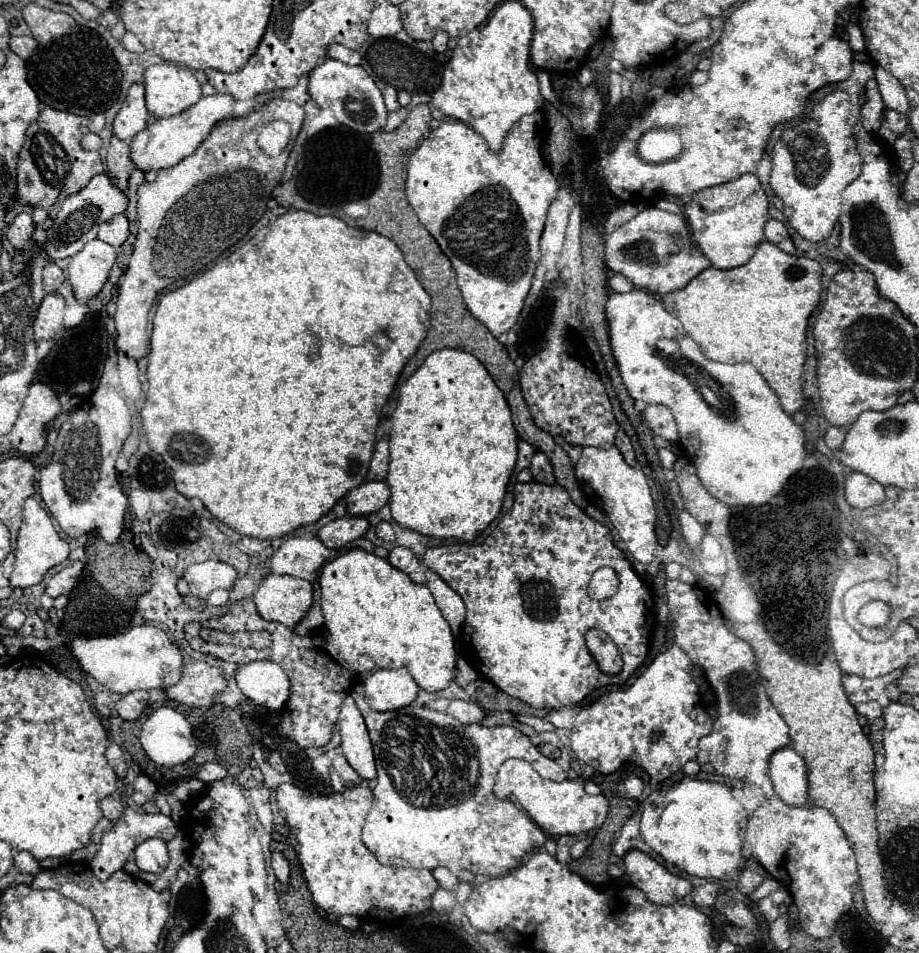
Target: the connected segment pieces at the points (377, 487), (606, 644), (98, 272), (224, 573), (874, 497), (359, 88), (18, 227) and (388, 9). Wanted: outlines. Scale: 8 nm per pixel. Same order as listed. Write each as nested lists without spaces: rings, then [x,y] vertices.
[[[369,481],[347,493],[345,511],[355,517],[365,517],[369,513],[379,511],[387,503],[387,499],[389,487],[385,485],[385,481]]]
[[[589,629],[585,633],[585,645],[587,645],[587,651],[595,659],[601,673],[605,673],[605,675],[619,675],[621,673],[621,669],[623,669],[621,653],[607,633],[603,633],[599,629]]]
[[[99,239],[89,241],[83,251],[73,255],[69,265],[69,285],[77,303],[85,305],[101,293],[115,259],[117,249]]]
[[[221,561],[193,563],[193,567],[187,567],[183,575],[183,579],[189,583],[189,591],[201,599],[207,599],[207,595],[219,587],[229,589],[235,577],[235,569]]]
[[[851,471],[845,477],[845,499],[851,507],[859,507],[859,509],[875,507],[885,499],[883,485],[879,485],[875,479],[859,471]]]
[[[325,57],[313,67],[307,75],[307,93],[309,97],[323,109],[333,109],[337,115],[337,121],[361,131],[361,133],[373,133],[379,131],[387,121],[387,111],[381,99],[381,91],[369,77],[369,73],[359,65],[347,65],[341,61],[335,61],[331,57]]]
[[[19,213],[13,221],[11,221],[11,225],[7,227],[7,231],[5,231],[5,237],[7,237],[7,241],[13,245],[13,247],[23,247],[29,239],[31,239],[31,233],[33,233],[33,229],[35,229],[35,223],[33,223],[33,219],[31,219],[31,215],[29,213]]]
[[[381,1],[371,11],[371,19],[367,23],[369,37],[391,37],[401,29],[401,17],[395,5]]]

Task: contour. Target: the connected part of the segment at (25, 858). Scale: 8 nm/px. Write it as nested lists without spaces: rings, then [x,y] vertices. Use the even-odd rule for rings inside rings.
[[[27,851],[15,853],[15,863],[17,863],[17,869],[19,869],[19,871],[27,871],[27,873],[37,871],[37,861],[35,861]]]

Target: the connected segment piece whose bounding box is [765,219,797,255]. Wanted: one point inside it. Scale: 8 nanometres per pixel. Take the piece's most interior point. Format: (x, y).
(775, 232)

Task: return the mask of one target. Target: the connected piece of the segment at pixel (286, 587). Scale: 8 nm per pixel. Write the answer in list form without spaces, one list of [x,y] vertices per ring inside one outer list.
[[[269,573],[253,593],[257,613],[267,621],[293,627],[311,605],[311,583]]]

